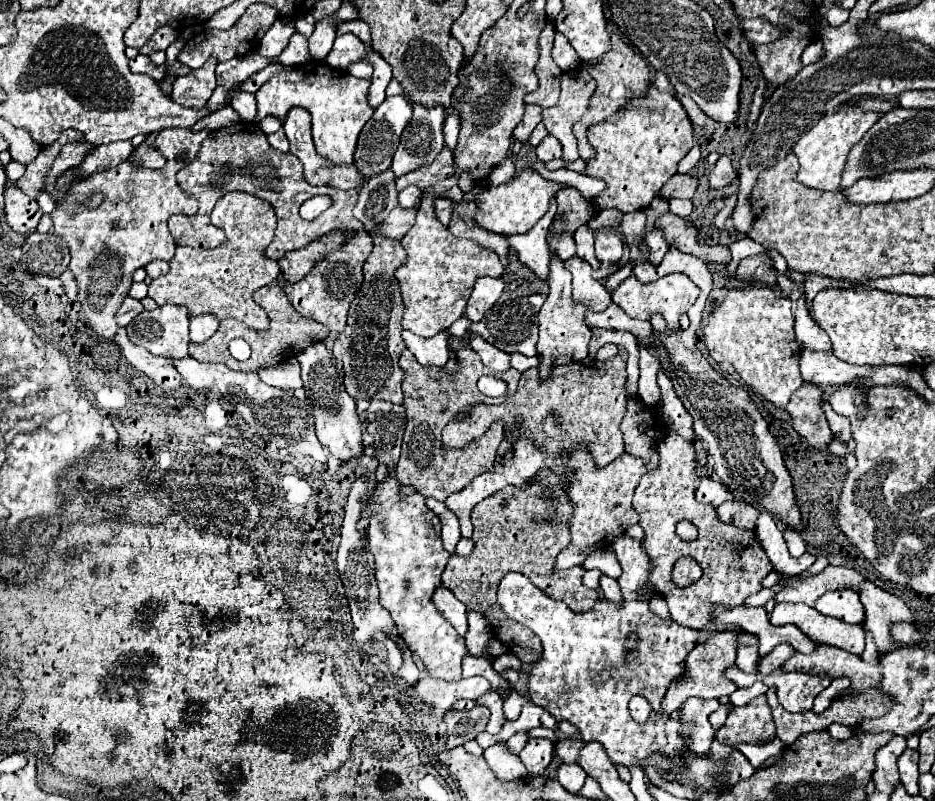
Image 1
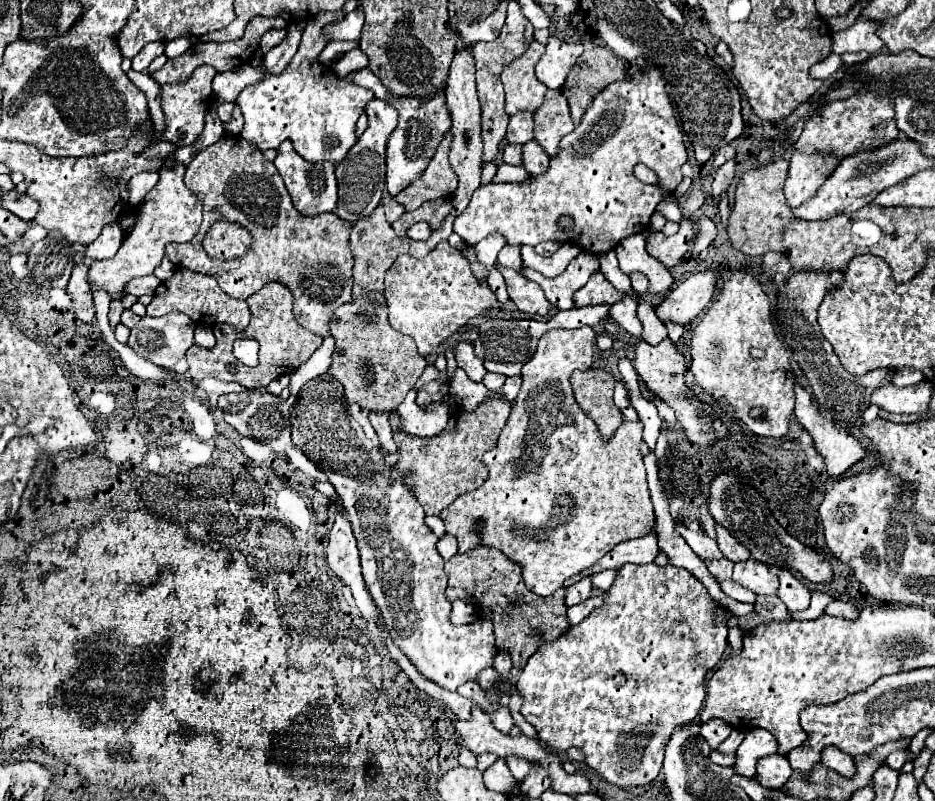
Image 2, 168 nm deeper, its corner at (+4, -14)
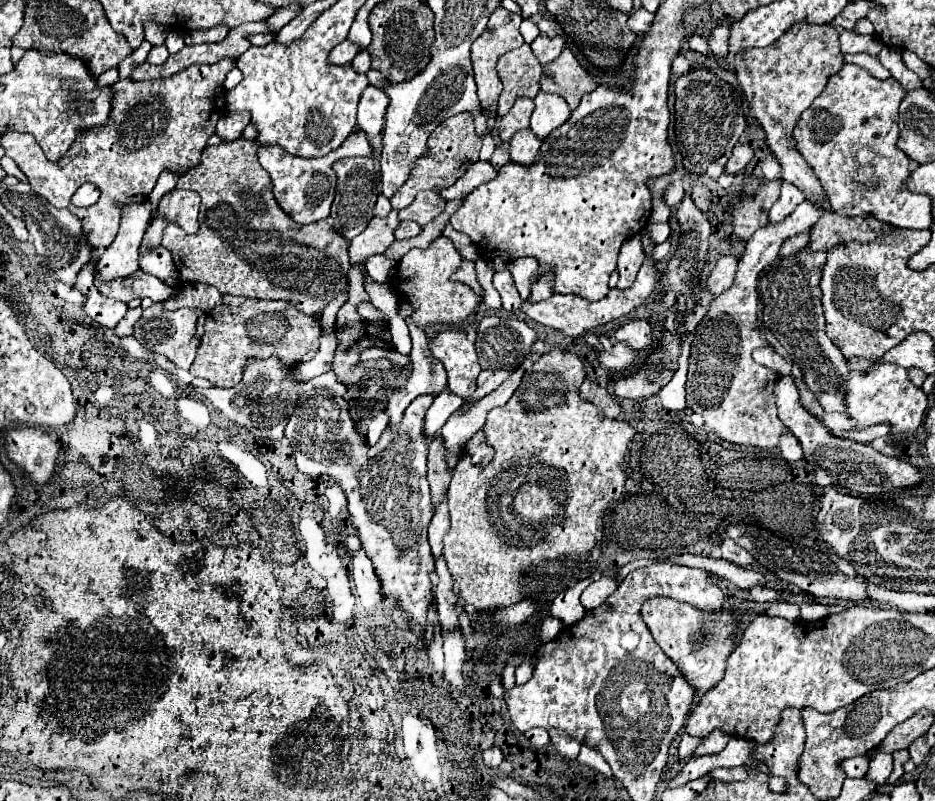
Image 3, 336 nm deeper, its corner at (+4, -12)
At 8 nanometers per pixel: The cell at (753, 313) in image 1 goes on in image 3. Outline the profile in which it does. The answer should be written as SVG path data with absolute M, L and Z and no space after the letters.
M805 200L795 208L789 220L781 224L767 224L757 230L747 240L747 248L739 260L733 286L713 300L707 316L697 326L695 338L691 340L689 374L685 384L687 406L701 414L705 426L725 442L771 450L779 444L781 434L787 432L777 418L777 404L773 400L773 386L779 376L773 370L765 370L765 366L751 358L755 348L767 344L767 340L761 338L761 332L757 330L757 278L763 268L767 268L777 258L781 244L787 238L809 230L821 214L825 214L823 208L817 208L817 204L809 204L809 200Z

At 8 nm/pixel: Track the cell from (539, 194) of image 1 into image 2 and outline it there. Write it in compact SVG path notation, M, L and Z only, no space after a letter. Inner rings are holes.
M645 64L635 78L613 82L597 94L581 124L561 140L559 154L551 158L545 174L533 176L523 184L479 186L469 206L455 218L453 232L469 246L497 232L513 246L571 240L591 254L605 254L623 238L649 228L655 206L683 180L681 166L685 162L683 130L673 116L661 70ZM639 162L657 174L657 184L645 184L633 174ZM563 214L573 218L573 228L567 234L557 228L557 220Z

